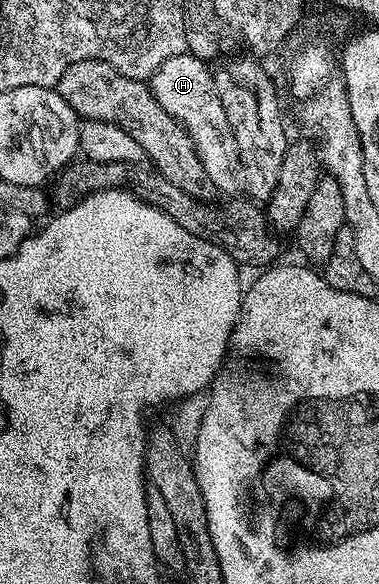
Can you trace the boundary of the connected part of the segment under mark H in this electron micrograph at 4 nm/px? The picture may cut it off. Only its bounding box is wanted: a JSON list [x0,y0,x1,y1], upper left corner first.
[148,51,240,195]

